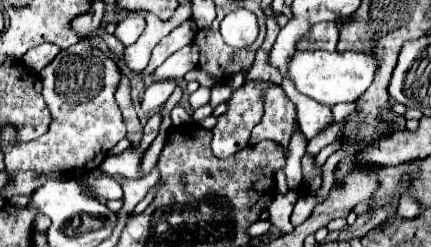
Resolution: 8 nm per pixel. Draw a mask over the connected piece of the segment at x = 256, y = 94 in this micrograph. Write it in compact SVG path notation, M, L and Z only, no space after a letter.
M246 80L238 90L232 92L232 96L226 102L226 106L228 106L226 112L222 116L218 116L218 124L212 130L212 134L214 134L212 152L216 154L216 158L230 158L230 156L234 156L234 152L240 152L242 148L246 148L252 128L264 116L264 94L266 94L266 90L270 90L274 86L278 86L278 84L262 82L262 80Z

